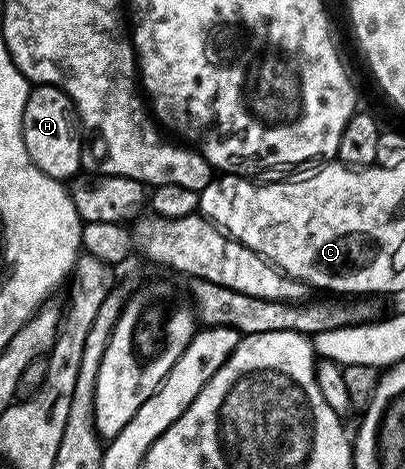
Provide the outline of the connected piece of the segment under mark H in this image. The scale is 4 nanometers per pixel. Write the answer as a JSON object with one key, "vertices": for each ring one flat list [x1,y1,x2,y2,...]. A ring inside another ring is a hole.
{"vertices":[[35,85,23,111,23,138,29,159,54,181,70,182,79,164,85,161,85,141,79,138,81,122,79,112,65,91,55,85]]}

